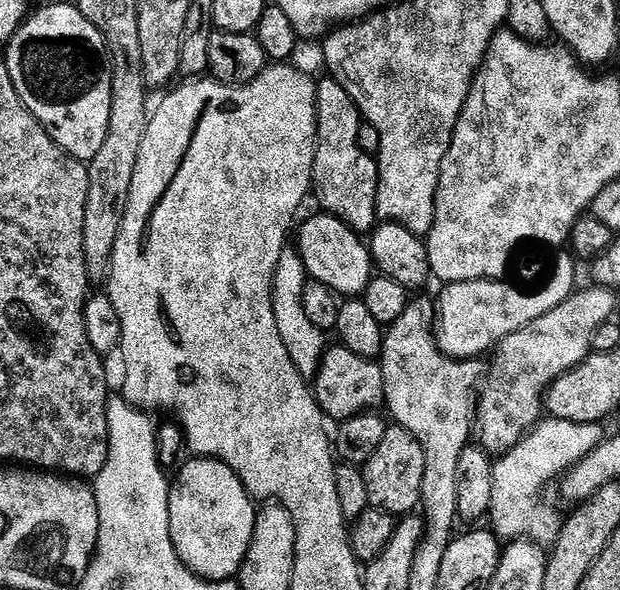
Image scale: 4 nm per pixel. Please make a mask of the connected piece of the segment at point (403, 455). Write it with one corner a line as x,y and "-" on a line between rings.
390,425
386,429
386,437
374,449
374,457
363,464
366,493
369,507
377,507
387,515
403,517
413,514
421,506
422,476
426,474
426,453
422,453
422,445
414,441
406,429

